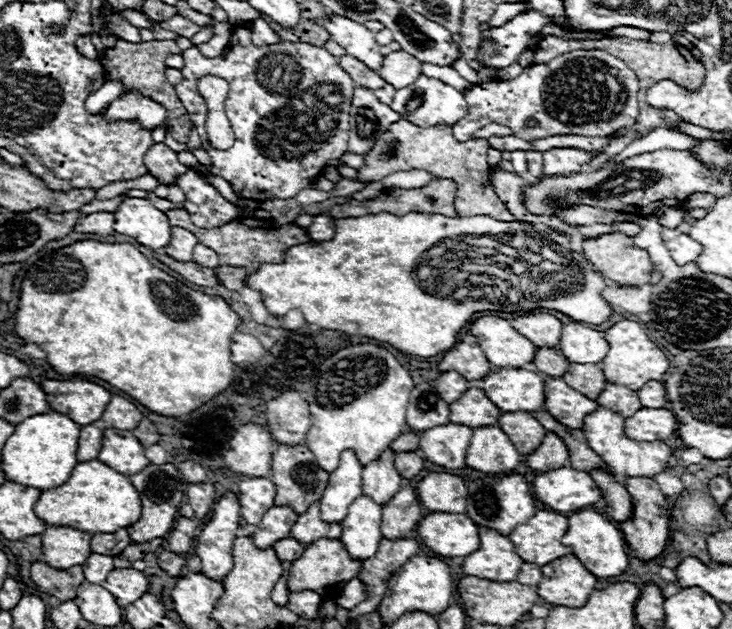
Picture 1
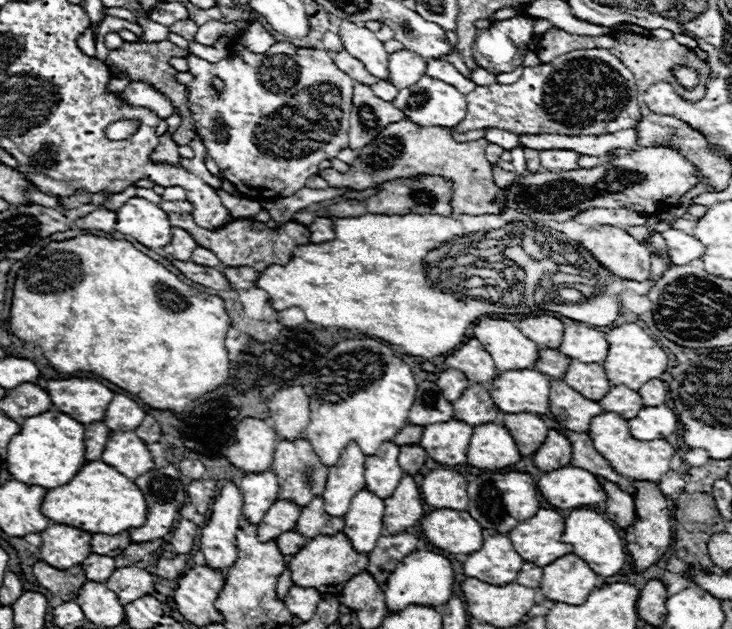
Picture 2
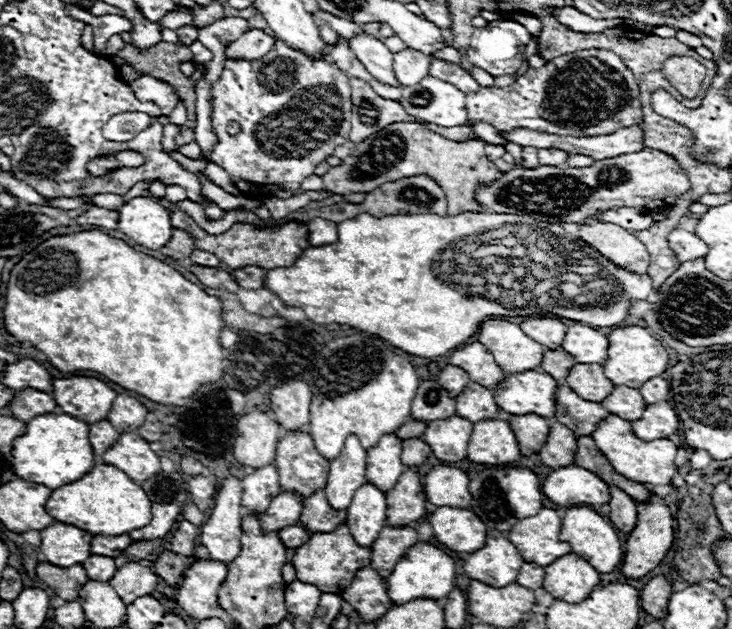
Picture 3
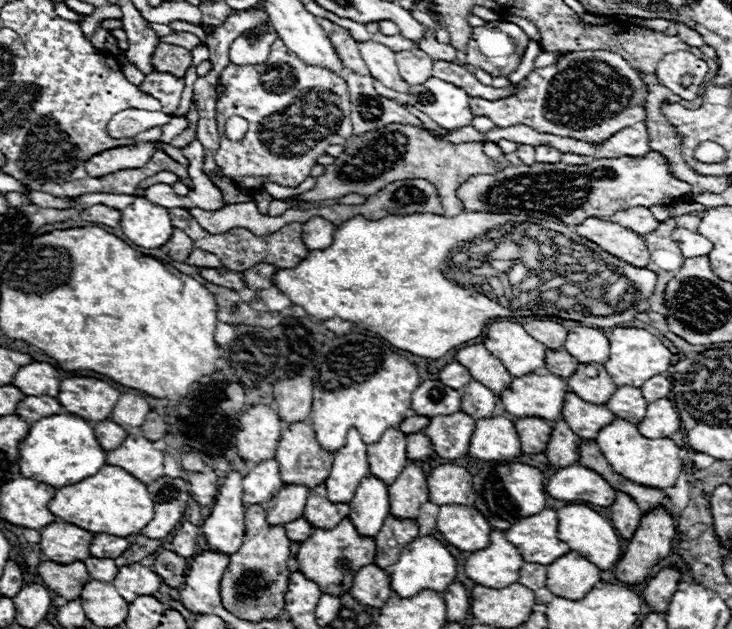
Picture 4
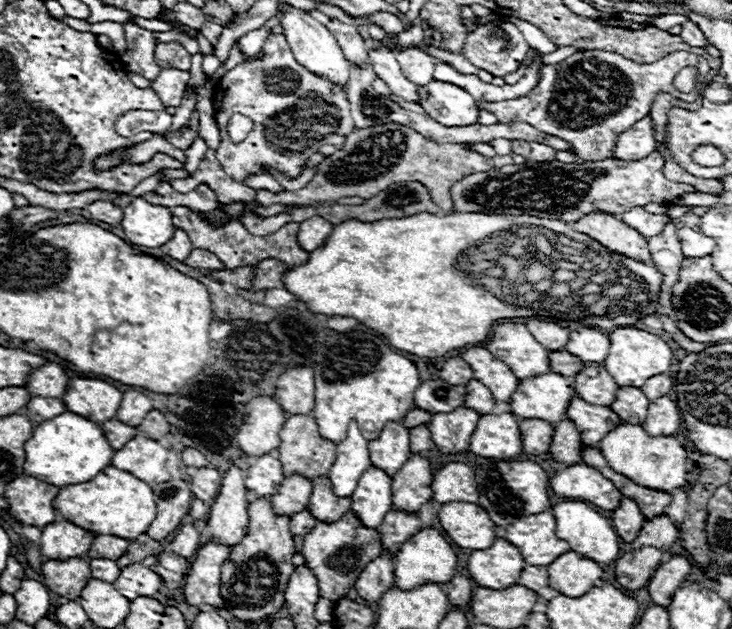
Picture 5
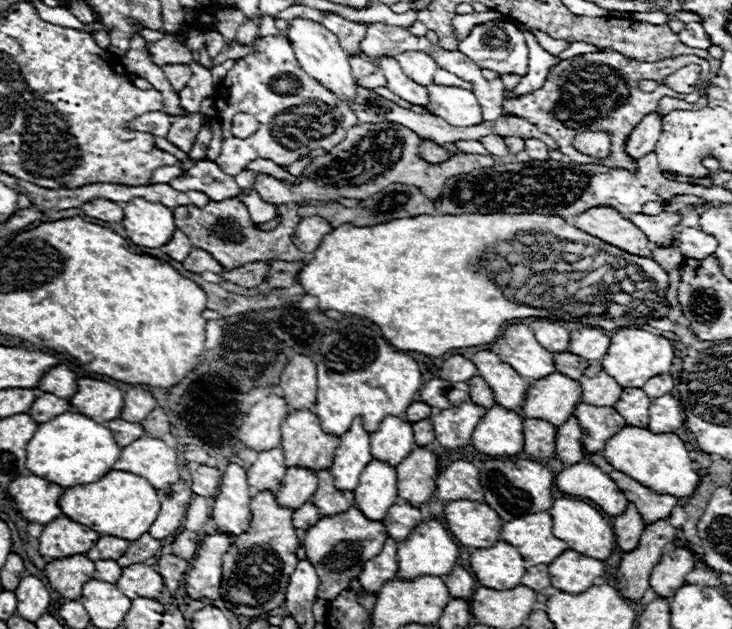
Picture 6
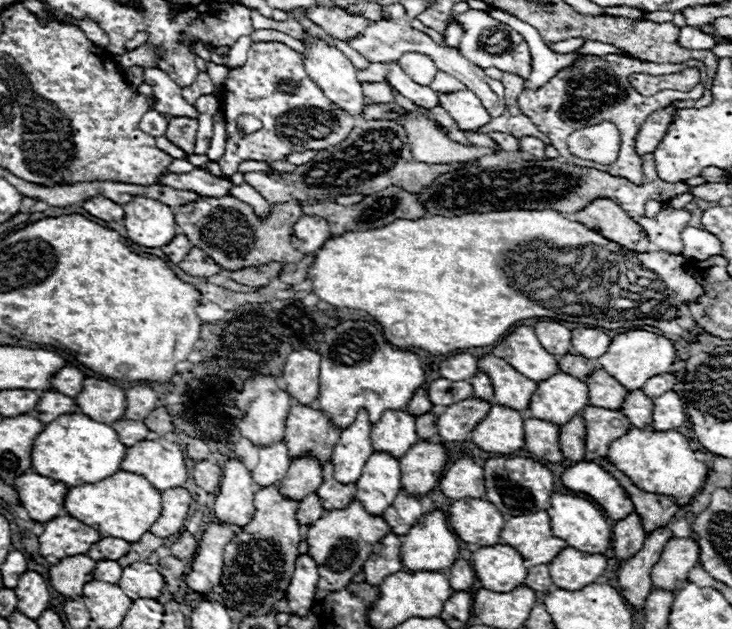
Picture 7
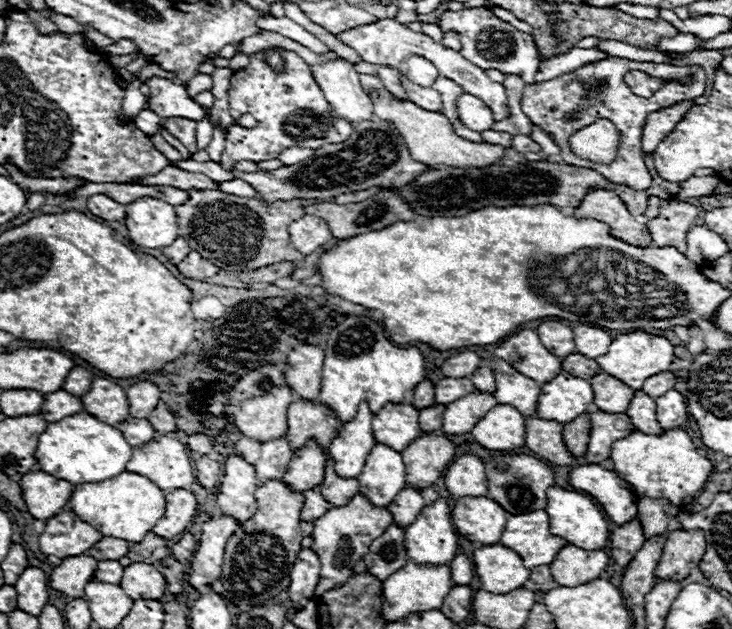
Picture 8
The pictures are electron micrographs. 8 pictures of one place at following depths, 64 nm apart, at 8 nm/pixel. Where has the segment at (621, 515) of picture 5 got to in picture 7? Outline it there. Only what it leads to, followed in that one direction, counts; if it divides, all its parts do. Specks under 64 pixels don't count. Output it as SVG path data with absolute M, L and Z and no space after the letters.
M632 512L628 518L616 522L612 528L614 556L620 560L628 560L642 548L644 538L646 538L646 532L642 528L640 516L636 512Z

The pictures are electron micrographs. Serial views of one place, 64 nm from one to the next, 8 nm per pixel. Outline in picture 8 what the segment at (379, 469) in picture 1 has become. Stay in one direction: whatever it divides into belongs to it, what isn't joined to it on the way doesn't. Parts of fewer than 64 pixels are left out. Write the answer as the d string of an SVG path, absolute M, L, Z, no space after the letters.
M390 402L374 416L372 432L376 432L376 442L402 452L412 440L416 440L416 436L422 434L418 426L418 410L412 404Z

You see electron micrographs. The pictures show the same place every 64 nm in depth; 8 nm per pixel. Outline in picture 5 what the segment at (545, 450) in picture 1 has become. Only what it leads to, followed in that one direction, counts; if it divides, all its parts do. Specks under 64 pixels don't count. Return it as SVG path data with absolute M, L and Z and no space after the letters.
M562 420L554 426L554 436L550 444L550 456L566 466L582 462L582 440L572 420Z

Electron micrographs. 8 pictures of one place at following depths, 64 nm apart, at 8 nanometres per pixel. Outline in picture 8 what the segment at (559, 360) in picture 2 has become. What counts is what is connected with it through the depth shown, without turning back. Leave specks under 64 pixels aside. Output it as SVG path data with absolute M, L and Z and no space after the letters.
M580 354L566 356L562 360L562 370L568 372L568 374L572 374L572 376L586 378L586 380L590 380L592 376L596 376L596 374L602 372L602 368L596 364L596 360L586 358L586 356L580 356Z

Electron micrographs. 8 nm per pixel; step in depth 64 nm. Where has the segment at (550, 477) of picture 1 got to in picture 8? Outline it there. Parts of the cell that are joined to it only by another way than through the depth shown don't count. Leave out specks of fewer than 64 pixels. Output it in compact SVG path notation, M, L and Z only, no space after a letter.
M600 464L574 466L568 480L574 488L594 496L614 524L622 526L638 516L634 492L626 488L626 482L618 474L602 468Z

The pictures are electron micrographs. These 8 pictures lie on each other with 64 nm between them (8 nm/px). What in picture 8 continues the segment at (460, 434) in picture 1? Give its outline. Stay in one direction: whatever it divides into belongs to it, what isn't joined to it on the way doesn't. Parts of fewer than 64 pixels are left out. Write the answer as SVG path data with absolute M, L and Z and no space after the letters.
M472 392L472 396L464 396L446 406L442 432L444 434L466 434L474 428L474 424L498 402L494 394L488 392Z

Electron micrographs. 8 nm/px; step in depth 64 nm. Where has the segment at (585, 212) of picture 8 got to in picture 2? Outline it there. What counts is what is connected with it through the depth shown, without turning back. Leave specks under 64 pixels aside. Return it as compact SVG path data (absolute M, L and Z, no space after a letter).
M596 226L582 234L582 246L588 248L612 274L630 280L648 280L650 250L616 226Z

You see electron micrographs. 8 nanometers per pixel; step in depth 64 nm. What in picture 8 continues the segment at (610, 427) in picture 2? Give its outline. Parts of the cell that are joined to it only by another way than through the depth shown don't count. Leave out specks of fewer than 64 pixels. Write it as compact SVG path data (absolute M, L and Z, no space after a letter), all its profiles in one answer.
M680 428L666 430L664 436L652 436L636 430L612 444L610 458L614 462L614 470L624 476L624 480L628 480L638 494L648 498L666 498L676 506L690 504L714 470L714 464L698 454L688 432Z

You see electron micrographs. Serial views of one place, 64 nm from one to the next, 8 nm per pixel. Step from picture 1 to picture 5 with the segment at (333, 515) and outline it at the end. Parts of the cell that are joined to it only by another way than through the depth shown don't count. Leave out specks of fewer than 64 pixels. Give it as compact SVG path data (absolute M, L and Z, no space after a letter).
M356 420L348 426L346 438L336 448L336 460L334 466L328 472L328 478L332 480L332 490L336 496L352 496L360 476L370 466L370 454L368 454L368 440L364 440Z

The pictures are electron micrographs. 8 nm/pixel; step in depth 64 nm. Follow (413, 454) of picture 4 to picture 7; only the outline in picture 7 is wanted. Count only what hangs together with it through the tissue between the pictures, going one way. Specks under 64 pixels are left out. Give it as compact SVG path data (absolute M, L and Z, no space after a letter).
M426 412L424 416L416 418L416 432L418 432L420 440L430 440L438 434L436 420L438 420L438 414L434 414L434 412Z

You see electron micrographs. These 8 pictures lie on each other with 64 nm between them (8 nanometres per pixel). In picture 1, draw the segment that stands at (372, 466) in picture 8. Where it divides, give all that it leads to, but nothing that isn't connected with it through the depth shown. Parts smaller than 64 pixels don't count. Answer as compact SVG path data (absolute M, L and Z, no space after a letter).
M360 494L352 504L348 516L342 520L342 538L350 556L356 560L366 560L376 554L382 540L380 532L382 506L376 504L366 494Z

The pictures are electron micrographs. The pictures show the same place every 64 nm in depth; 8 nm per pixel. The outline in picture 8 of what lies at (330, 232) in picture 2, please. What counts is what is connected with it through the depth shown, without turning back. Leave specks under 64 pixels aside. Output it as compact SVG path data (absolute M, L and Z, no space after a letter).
M304 214L300 220L292 222L288 232L290 232L292 246L306 256L312 254L318 246L328 244L328 240L332 238L328 224L312 214Z

